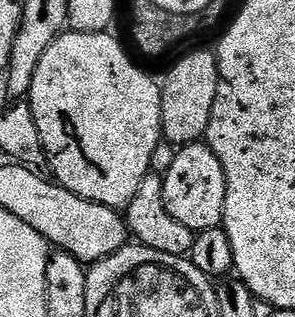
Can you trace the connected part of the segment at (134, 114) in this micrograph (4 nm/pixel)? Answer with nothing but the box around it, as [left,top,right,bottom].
[28,31,164,211]

